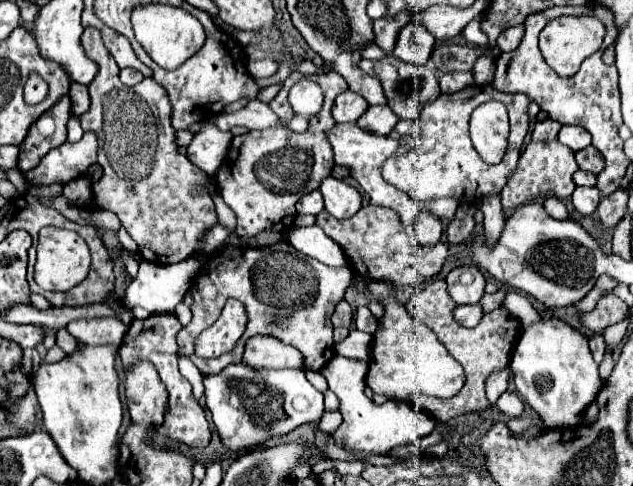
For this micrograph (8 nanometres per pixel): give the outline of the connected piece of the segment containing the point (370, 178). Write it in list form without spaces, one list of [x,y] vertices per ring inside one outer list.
[[[338,123],[338,125],[334,125],[334,129],[328,133],[328,139],[330,139],[332,149],[334,149],[334,163],[340,165],[340,167],[346,167],[346,169],[351,172],[351,176],[358,181],[358,183],[362,185],[362,189],[368,193],[370,203],[394,209],[394,211],[400,215],[400,219],[402,219],[404,225],[412,223],[414,215],[420,213],[420,207],[418,207],[406,193],[394,189],[392,185],[388,185],[388,183],[380,177],[382,163],[384,163],[392,153],[396,153],[396,149],[400,147],[400,141],[398,141],[398,139],[392,139],[392,137],[380,137],[380,135],[368,133],[368,131],[360,129],[356,123]]]

